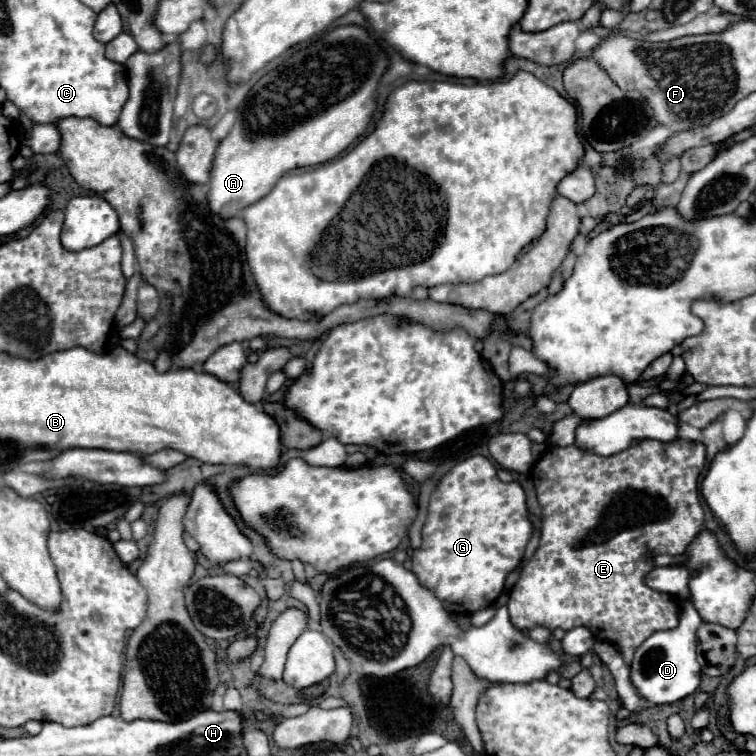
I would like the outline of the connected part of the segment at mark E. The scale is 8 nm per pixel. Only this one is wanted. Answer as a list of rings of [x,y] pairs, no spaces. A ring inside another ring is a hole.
[[[645,439],[645,441],[639,441],[639,443],[635,443],[635,445],[633,445],[633,447],[629,447],[629,449],[625,449],[625,451],[621,451],[621,453],[617,453],[617,455],[609,455],[609,457],[601,457],[601,455],[595,455],[595,453],[587,453],[587,451],[583,451],[583,449],[579,449],[579,447],[575,447],[575,445],[569,445],[569,447],[551,447],[551,449],[549,449],[549,451],[547,451],[547,453],[545,453],[545,455],[543,455],[543,457],[541,457],[541,459],[539,459],[539,461],[537,461],[537,465],[535,465],[535,477],[537,477],[537,483],[535,483],[535,489],[537,489],[537,501],[539,501],[539,505],[541,505],[541,541],[539,541],[539,547],[537,547],[537,551],[535,551],[535,553],[533,553],[533,557],[531,557],[531,559],[529,559],[529,561],[527,561],[527,563],[525,563],[525,565],[523,565],[523,569],[521,569],[521,575],[519,575],[519,581],[517,581],[517,583],[515,583],[515,585],[513,585],[513,589],[511,589],[511,593],[509,593],[509,603],[507,603],[507,607],[509,607],[509,617],[511,617],[511,623],[513,623],[513,625],[515,625],[515,627],[517,627],[517,629],[519,629],[519,631],[525,631],[525,629],[527,629],[527,631],[529,631],[529,629],[533,629],[533,627],[547,627],[547,629],[551,629],[551,631],[553,631],[553,629],[557,629],[557,627],[561,627],[561,629],[565,629],[565,631],[569,631],[569,629],[575,629],[575,627],[587,627],[587,629],[589,629],[589,631],[591,631],[591,633],[593,633],[593,637],[595,637],[595,639],[597,639],[597,641],[609,641],[609,643],[613,643],[613,645],[617,645],[617,649],[619,649],[619,653],[621,653],[621,655],[623,655],[623,661],[625,661],[625,663],[627,663],[627,665],[629,665],[629,663],[631,663],[631,657],[633,657],[633,653],[635,653],[635,649],[637,649],[637,647],[639,647],[639,645],[641,645],[641,643],[643,643],[643,641],[645,641],[645,639],[647,639],[647,637],[649,637],[649,635],[651,635],[651,633],[655,633],[655,631],[665,631],[665,629],[675,629],[675,627],[677,627],[677,625],[679,625],[679,607],[677,607],[677,603],[675,603],[675,601],[673,601],[673,597],[671,597],[671,595],[667,595],[667,593],[657,593],[657,591],[653,591],[653,589],[649,589],[649,587],[647,587],[647,585],[645,585],[645,583],[643,583],[643,577],[645,577],[645,575],[647,575],[647,573],[649,573],[649,571],[651,571],[651,567],[653,567],[653,565],[651,565],[651,561],[649,561],[649,557],[647,557],[647,555],[649,555],[649,553],[651,553],[651,551],[653,551],[653,553],[667,553],[667,555],[681,555],[681,553],[683,553],[683,551],[685,551],[685,547],[687,547],[687,545],[689,545],[689,543],[691,543],[691,541],[693,541],[693,537],[695,537],[695,535],[697,535],[697,533],[699,533],[699,531],[701,531],[701,529],[703,529],[703,509],[701,509],[701,503],[699,503],[699,493],[697,493],[697,479],[699,479],[699,473],[701,473],[701,469],[703,469],[703,465],[705,465],[705,447],[651,447],[651,441],[649,441],[649,439]],[[629,543],[639,543],[639,549],[631,549],[631,547],[629,547]]]

